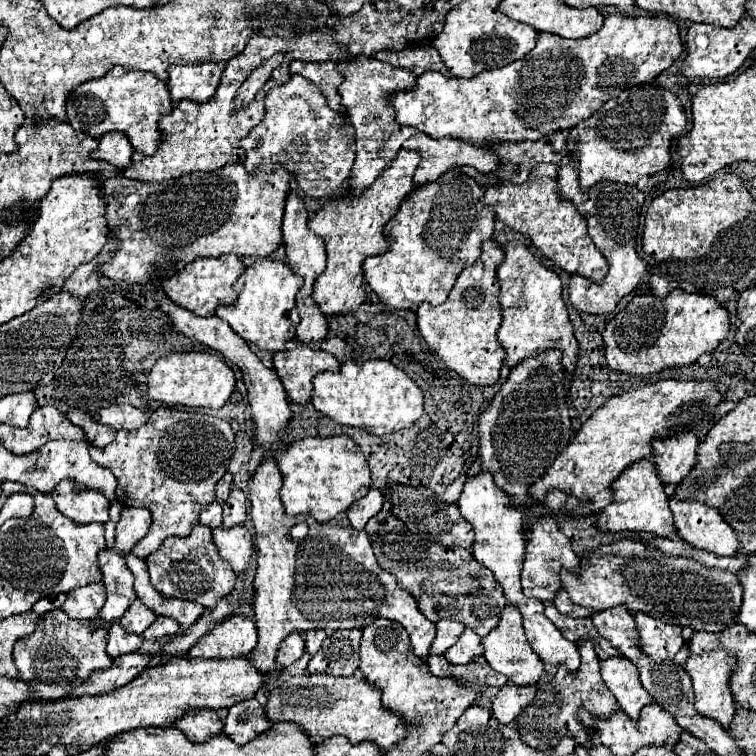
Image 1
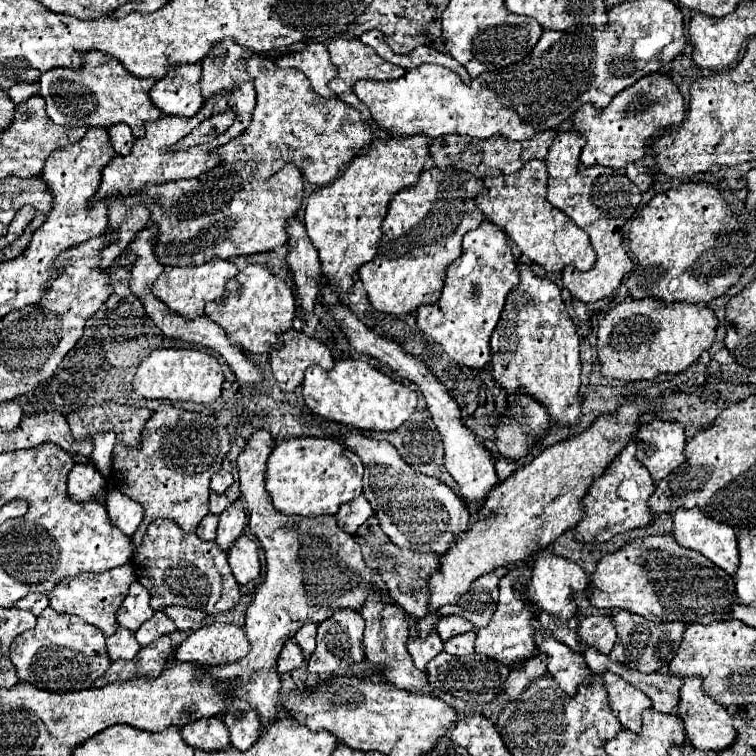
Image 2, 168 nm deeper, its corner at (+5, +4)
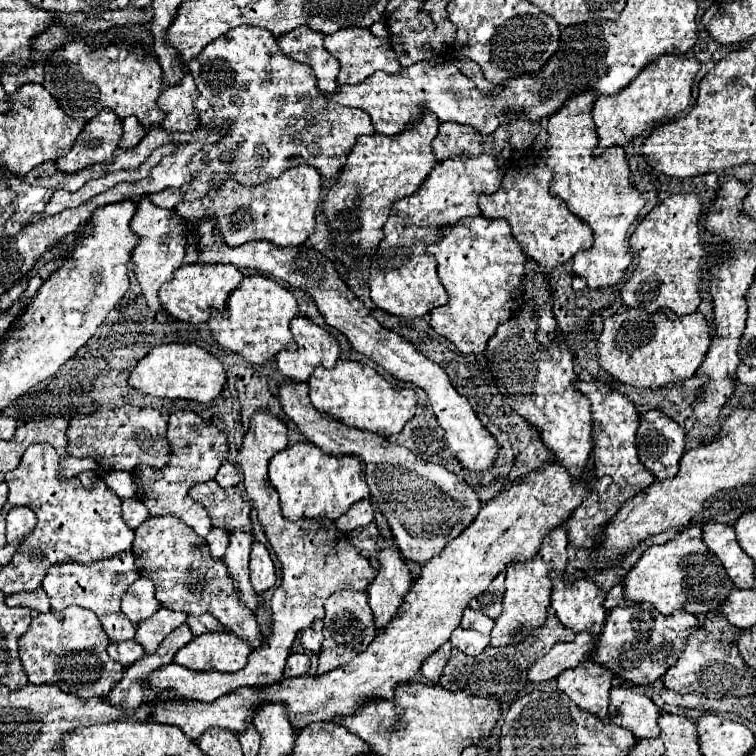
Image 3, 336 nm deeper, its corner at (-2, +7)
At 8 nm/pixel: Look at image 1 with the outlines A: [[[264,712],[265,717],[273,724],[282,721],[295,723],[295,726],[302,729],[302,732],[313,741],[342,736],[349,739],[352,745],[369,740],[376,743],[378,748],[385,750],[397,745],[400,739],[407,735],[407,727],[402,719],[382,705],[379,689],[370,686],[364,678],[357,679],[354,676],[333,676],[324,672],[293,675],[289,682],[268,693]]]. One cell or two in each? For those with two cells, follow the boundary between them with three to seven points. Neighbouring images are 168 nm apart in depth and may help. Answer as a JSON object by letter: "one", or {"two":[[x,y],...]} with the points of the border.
{"A":"one"}

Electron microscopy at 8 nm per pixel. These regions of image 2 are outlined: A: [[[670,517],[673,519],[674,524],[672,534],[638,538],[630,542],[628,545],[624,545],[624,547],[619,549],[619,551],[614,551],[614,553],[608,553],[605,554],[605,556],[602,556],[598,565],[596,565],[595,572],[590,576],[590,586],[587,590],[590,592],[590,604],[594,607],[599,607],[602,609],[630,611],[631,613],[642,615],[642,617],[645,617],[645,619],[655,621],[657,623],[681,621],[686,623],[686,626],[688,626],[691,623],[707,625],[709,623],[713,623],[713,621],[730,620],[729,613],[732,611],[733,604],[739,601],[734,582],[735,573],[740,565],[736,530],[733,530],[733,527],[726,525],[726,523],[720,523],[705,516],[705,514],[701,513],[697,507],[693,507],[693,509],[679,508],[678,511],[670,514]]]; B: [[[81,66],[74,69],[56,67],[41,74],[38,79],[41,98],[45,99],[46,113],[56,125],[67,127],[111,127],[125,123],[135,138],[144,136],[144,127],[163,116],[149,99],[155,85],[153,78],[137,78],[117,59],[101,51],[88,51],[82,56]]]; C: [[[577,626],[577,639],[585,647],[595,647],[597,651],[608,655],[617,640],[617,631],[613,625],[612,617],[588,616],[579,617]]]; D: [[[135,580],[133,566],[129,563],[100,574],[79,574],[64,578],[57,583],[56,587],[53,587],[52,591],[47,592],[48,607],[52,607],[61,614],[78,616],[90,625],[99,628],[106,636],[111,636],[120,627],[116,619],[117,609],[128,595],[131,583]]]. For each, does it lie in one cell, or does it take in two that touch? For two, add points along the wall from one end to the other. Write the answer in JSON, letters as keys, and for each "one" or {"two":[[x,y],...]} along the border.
{"A":{"two":[[672,533],[673,537],[682,546],[700,552],[733,577]]},"B":"one","C":"one","D":"one"}

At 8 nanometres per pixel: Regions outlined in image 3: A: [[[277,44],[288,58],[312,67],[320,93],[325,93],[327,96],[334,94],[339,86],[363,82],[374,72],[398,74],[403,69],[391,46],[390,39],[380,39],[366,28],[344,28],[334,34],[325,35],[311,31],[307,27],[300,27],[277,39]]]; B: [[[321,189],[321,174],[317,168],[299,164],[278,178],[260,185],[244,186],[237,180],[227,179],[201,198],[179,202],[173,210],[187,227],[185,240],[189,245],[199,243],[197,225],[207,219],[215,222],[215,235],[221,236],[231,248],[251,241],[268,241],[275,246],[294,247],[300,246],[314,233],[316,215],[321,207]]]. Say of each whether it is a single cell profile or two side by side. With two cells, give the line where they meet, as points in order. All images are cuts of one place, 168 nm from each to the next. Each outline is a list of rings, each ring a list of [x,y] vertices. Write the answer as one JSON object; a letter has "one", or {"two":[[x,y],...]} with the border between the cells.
{"A":{"two":[[325,35],[323,47],[339,64],[336,76],[338,86]]},"B":"one"}

